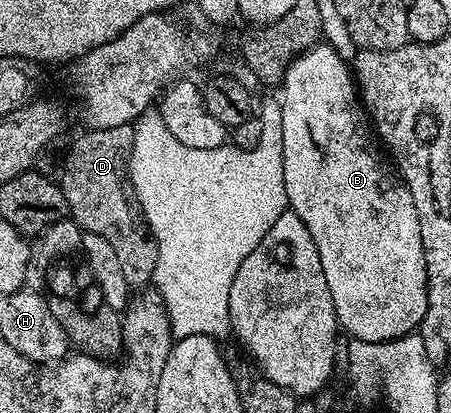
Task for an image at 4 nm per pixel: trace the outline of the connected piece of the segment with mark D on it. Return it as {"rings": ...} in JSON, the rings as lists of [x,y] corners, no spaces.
{"rings":[[[133,123],[115,125],[115,129],[85,129],[82,132],[70,145],[65,155],[65,168],[59,176],[69,214],[80,225],[82,232],[111,241],[115,253],[119,253],[119,265],[123,265],[123,277],[127,277],[130,288],[144,288],[153,283],[157,268],[157,243],[143,222],[141,208],[133,194],[133,184],[129,182]]]}

